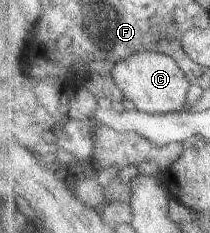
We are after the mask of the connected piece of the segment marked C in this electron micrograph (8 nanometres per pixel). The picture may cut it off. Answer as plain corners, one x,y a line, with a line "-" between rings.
143,51
112,64
111,71
124,97
132,101
137,110
157,115
186,109
185,101
192,83
174,57
161,52

